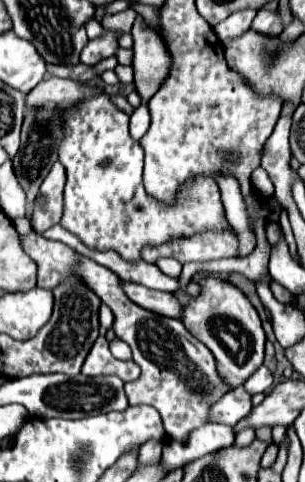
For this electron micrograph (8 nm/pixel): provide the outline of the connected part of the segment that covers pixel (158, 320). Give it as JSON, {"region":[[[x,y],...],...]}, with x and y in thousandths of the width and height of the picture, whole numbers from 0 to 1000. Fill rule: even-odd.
{"region":[[[98,483],[92,492],[72,492],[72,508],[125,550],[125,595],[177,600],[216,583],[216,575],[249,575],[367,641],[374,691],[426,716],[433,745],[466,766],[466,782],[452,790],[407,799],[426,840],[505,844],[531,865],[551,907],[584,919],[610,919],[636,890],[689,878],[689,844],[721,832],[754,803],[715,774],[695,728],[630,699],[590,662],[531,658],[439,633],[413,608],[400,608],[387,575],[361,558],[249,525],[197,500],[164,500],[125,483]]]}

